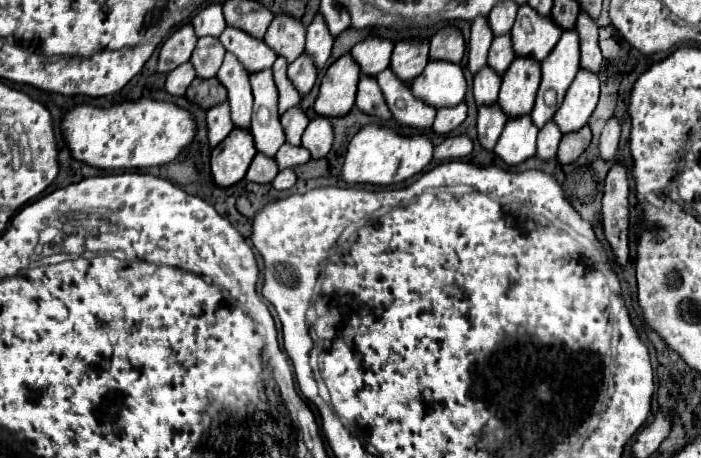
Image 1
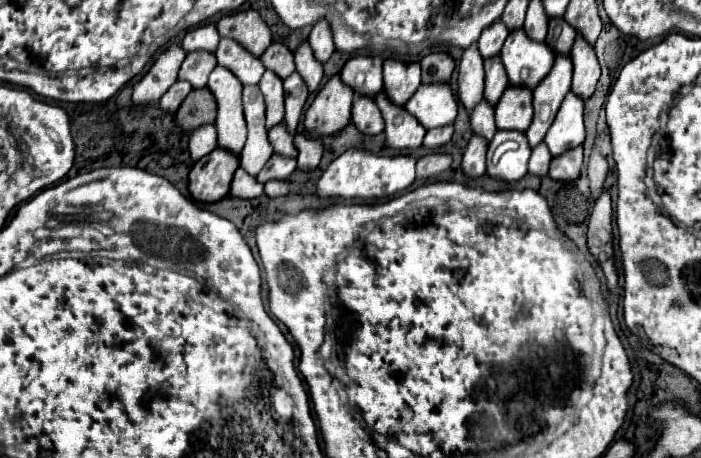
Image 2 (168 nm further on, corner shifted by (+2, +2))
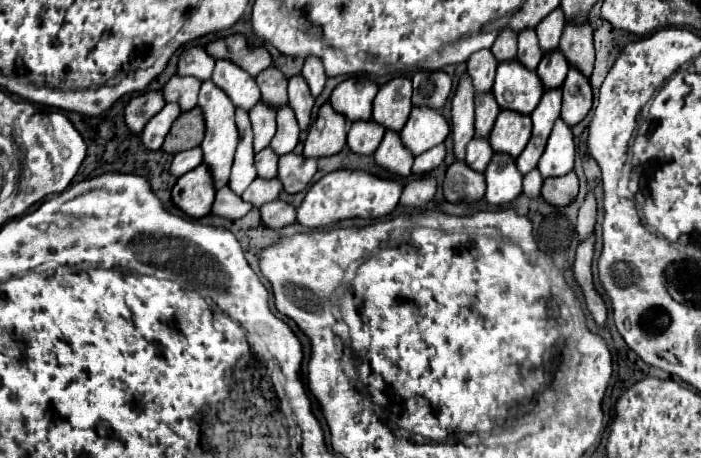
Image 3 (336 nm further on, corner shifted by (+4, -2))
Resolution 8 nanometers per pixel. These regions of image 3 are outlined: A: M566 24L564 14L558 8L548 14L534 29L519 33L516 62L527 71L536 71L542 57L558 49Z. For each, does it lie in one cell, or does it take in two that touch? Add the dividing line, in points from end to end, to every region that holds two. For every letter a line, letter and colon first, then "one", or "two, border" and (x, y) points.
A: two, border (534, 28), (538, 46), (543, 55)

